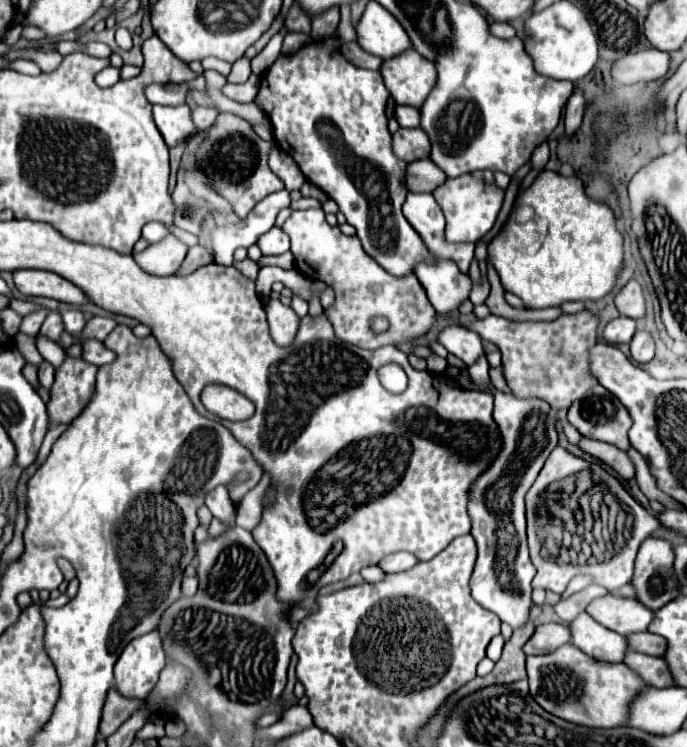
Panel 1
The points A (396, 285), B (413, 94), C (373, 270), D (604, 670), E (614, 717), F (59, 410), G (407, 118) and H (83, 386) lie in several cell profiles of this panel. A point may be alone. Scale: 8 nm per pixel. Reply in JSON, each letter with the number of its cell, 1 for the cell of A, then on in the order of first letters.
{"A":1,"B":2,"C":1,"D":3,"E":3,"F":4,"G":5,"H":4}

